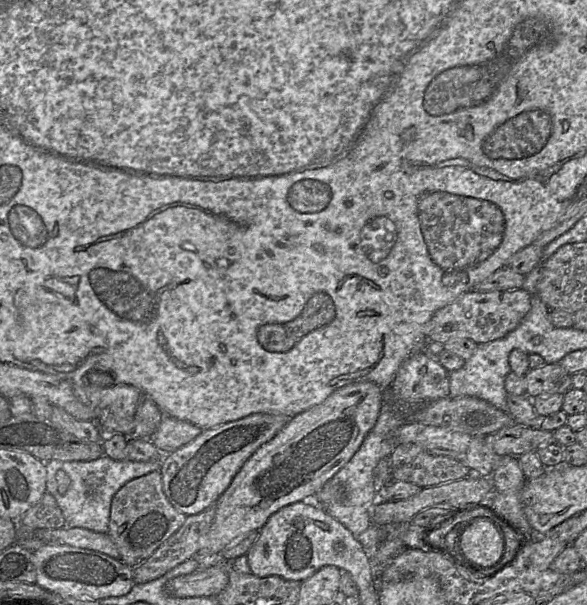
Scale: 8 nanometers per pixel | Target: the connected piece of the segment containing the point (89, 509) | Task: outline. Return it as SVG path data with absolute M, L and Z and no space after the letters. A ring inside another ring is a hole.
M103 455L93 461L50 460L44 464L46 467L46 491L56 500L63 514L65 526L68 528L83 528L97 533L107 533L111 502L117 491L133 479L150 472L160 471L162 460L136 462L126 459L116 461ZM60 470L70 478L70 486L64 494L58 493L57 490L56 473Z

